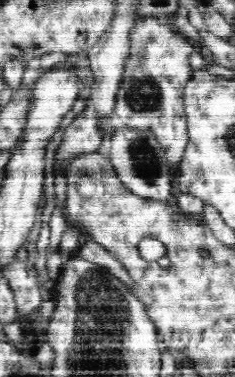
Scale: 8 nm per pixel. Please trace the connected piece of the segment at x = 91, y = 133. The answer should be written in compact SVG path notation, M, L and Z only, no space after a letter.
M90 103L88 105L90 107L88 109L85 107L62 135L62 143L55 155L60 166L66 164L71 157L97 151L104 140L104 137L100 137L100 128L98 128L98 112L93 105Z

